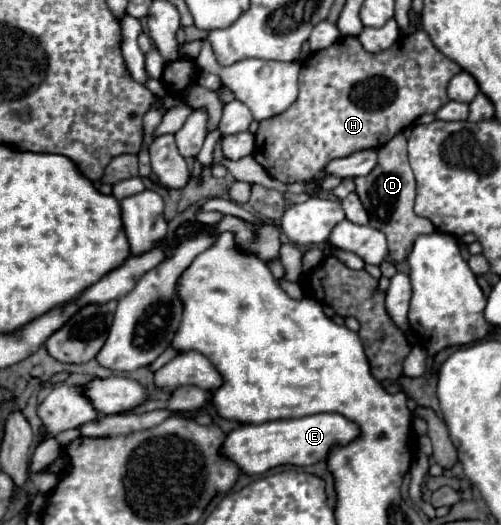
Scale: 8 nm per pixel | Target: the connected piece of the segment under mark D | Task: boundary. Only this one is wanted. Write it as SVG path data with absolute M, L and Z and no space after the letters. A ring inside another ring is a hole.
M399 132L379 150L379 160L373 172L355 178L355 184L357 184L357 196L361 198L369 214L369 224L387 236L389 256L393 258L393 262L401 262L407 258L409 248L413 248L413 240L417 240L417 236L435 232L433 224L427 218L421 218L413 212L415 176L407 162L407 140L403 132Z

